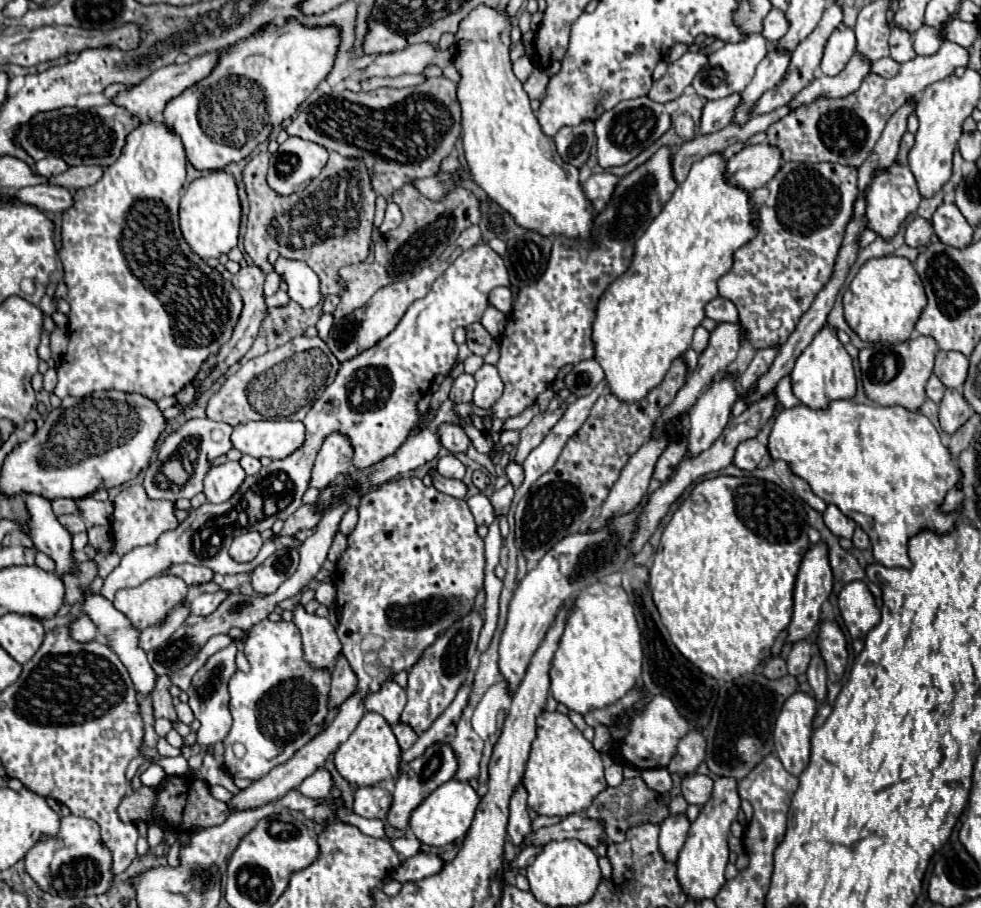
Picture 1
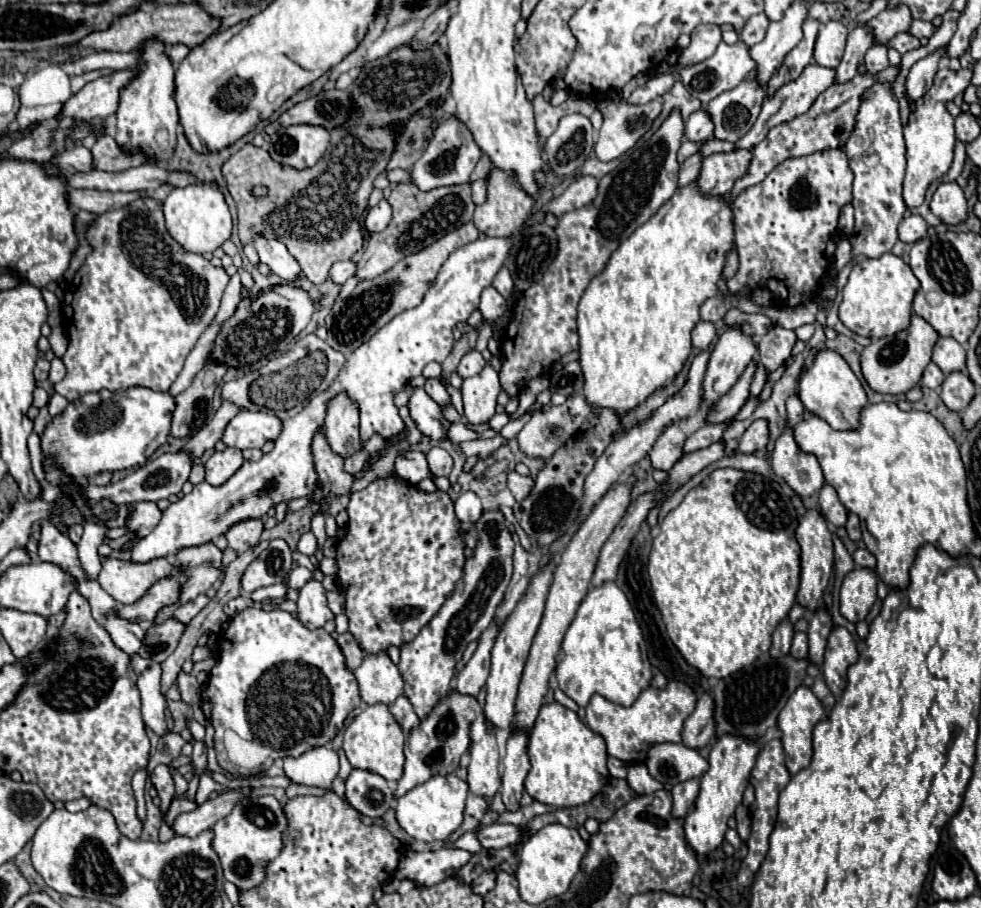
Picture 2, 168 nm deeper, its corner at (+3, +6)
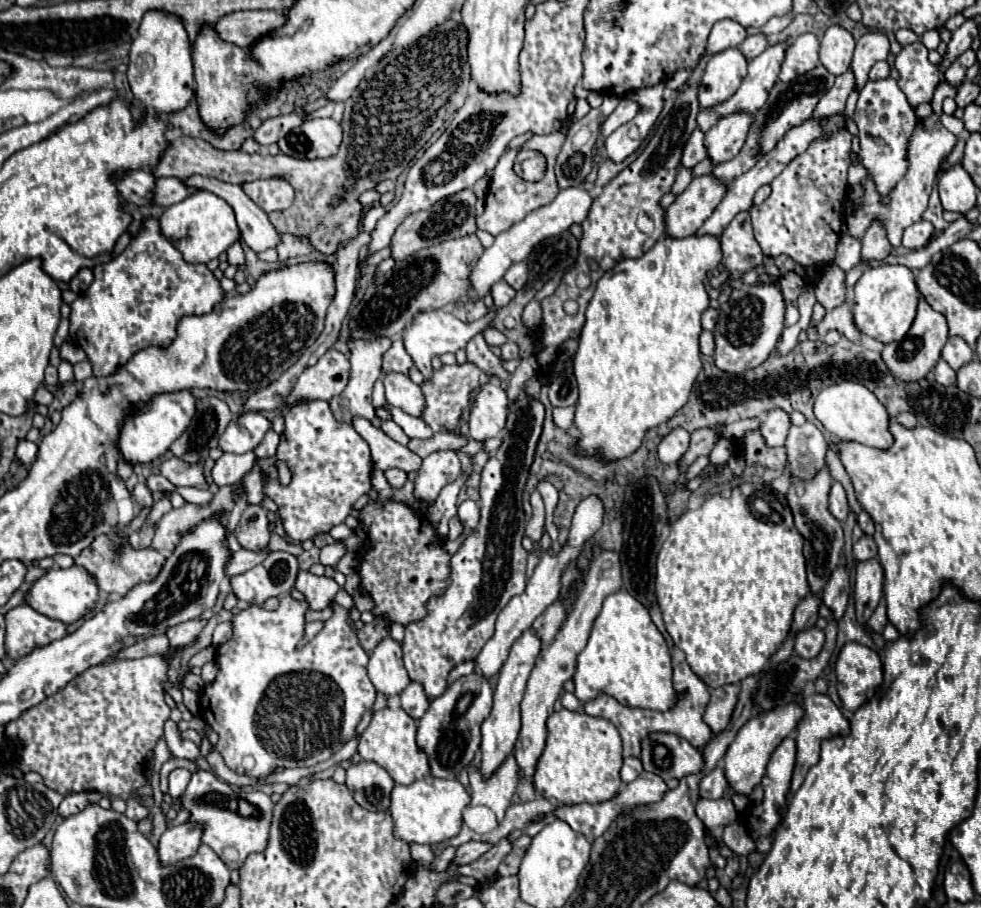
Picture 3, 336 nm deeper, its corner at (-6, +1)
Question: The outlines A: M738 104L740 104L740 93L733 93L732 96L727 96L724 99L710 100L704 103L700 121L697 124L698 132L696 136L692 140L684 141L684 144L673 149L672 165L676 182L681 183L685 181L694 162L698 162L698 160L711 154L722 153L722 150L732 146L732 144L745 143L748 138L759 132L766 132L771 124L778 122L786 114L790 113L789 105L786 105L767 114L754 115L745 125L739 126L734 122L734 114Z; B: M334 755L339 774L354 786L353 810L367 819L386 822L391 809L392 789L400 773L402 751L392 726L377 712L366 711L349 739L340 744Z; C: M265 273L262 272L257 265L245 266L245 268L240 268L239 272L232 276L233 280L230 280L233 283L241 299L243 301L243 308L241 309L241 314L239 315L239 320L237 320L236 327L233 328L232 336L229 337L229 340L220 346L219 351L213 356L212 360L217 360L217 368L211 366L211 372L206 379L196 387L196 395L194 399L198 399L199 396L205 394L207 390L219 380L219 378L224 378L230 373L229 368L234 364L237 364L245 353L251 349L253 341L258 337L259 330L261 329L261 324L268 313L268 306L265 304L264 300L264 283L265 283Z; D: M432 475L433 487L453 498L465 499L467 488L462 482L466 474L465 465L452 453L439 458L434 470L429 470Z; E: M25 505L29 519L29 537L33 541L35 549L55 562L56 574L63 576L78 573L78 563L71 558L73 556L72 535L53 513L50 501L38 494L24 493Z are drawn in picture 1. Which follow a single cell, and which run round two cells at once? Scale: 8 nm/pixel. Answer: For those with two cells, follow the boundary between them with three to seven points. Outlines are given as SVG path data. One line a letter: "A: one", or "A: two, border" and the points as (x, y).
A: two, border (733, 122), (710, 133), (697, 132)
B: two, border (354, 787), (380, 784), (390, 792)
C: one
D: two, border (434, 470), (445, 477), (461, 480)
E: one

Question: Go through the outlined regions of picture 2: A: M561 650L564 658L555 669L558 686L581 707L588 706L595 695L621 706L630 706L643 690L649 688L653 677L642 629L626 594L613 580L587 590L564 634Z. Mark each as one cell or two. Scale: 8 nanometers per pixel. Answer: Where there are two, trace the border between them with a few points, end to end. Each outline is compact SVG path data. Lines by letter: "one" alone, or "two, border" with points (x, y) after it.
A: one

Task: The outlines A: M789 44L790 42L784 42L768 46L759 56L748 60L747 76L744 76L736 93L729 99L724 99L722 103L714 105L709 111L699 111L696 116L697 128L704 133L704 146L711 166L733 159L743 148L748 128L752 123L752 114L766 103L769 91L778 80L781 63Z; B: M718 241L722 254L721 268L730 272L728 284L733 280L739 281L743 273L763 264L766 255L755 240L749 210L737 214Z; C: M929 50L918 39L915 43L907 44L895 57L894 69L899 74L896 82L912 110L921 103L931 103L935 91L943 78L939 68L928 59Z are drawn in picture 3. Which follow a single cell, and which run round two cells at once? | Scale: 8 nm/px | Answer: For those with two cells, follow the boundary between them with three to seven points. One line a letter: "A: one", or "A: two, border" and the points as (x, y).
A: two, border (751, 114), (727, 114), (704, 133)
B: one
C: one

